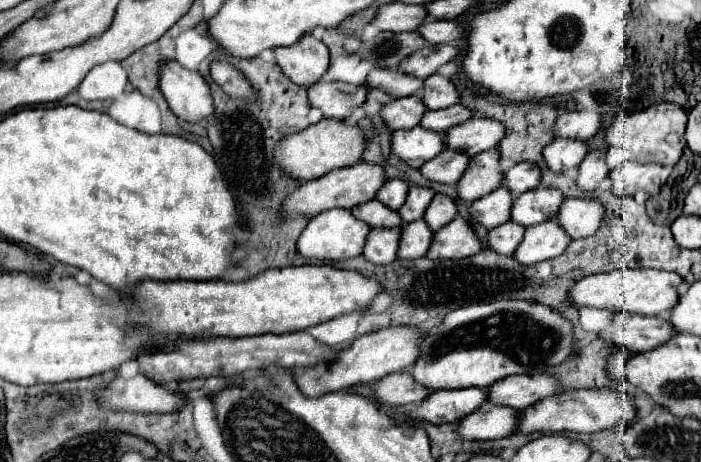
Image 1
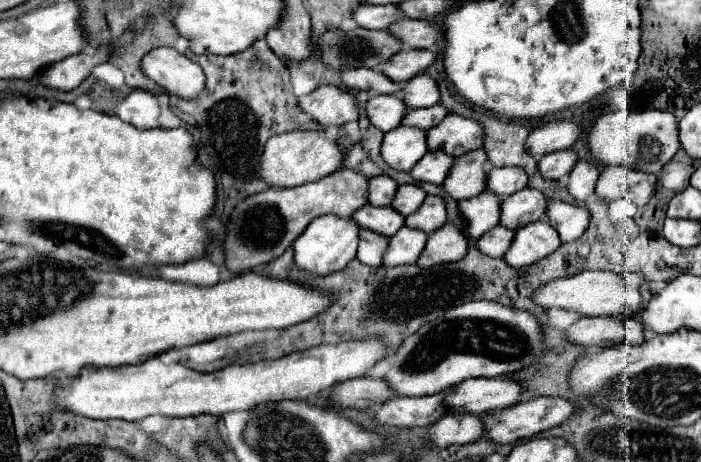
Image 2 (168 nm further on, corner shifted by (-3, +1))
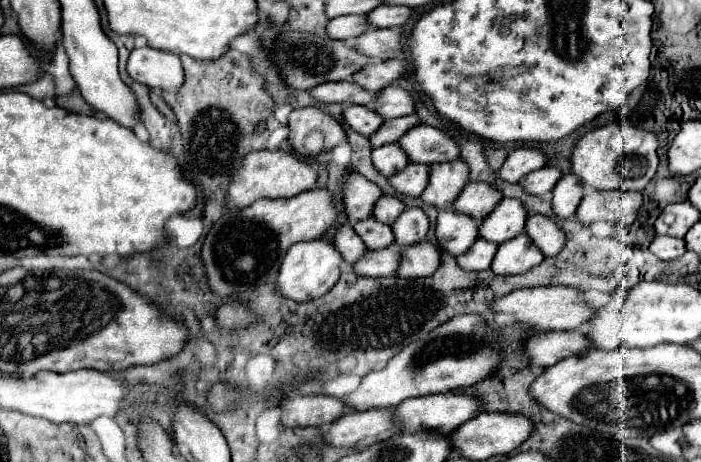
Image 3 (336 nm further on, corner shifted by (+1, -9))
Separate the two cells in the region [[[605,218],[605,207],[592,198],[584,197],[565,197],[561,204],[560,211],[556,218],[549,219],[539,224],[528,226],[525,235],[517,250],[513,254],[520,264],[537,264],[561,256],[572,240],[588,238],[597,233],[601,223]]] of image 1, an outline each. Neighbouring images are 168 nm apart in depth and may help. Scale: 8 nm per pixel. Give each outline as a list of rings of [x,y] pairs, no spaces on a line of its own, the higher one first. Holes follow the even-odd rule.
[[[565,197],[556,219],[572,240],[588,238],[597,233],[605,218],[605,207],[592,198]]]
[[[552,218],[526,227],[523,241],[513,257],[520,264],[537,264],[561,256],[571,241],[558,219]]]

